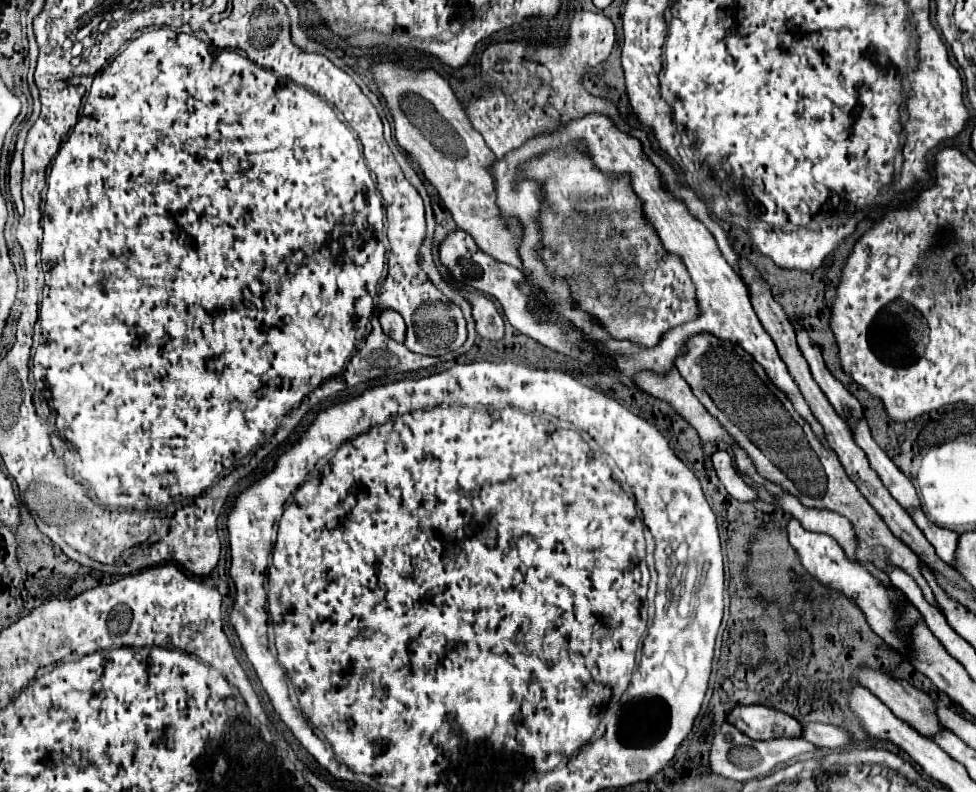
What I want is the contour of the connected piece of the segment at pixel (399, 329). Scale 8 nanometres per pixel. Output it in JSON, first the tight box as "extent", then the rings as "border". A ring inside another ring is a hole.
{"extent":[379,308,405,342],"border":[[[391,308],[381,310],[381,312],[379,312],[379,322],[381,322],[381,328],[383,328],[383,332],[385,332],[387,336],[391,336],[391,338],[397,340],[397,342],[403,342],[405,322],[403,322],[403,318],[401,318],[395,310],[391,310]]]}

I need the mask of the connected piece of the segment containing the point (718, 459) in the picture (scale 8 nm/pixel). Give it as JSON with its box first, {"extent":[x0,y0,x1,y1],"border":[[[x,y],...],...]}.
{"extent":[713,450,757,502],"border":[[[719,450],[713,454],[713,466],[717,470],[719,480],[723,482],[725,490],[737,498],[739,502],[747,502],[747,500],[757,500],[757,492],[743,480],[743,476],[737,472],[733,458],[729,452]]]}

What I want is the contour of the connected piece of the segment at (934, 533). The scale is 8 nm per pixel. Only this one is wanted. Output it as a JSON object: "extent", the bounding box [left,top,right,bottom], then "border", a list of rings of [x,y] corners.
{"extent":[911,508,959,564],"border":[[[919,508],[919,512],[915,512],[915,516],[911,516],[911,518],[915,520],[917,528],[921,528],[921,532],[927,536],[927,540],[929,540],[929,544],[935,548],[935,552],[939,552],[939,558],[941,558],[945,564],[951,564],[951,562],[953,562],[955,548],[957,548],[959,534],[935,526],[931,520],[927,520],[927,516],[921,512],[921,508]]]}

